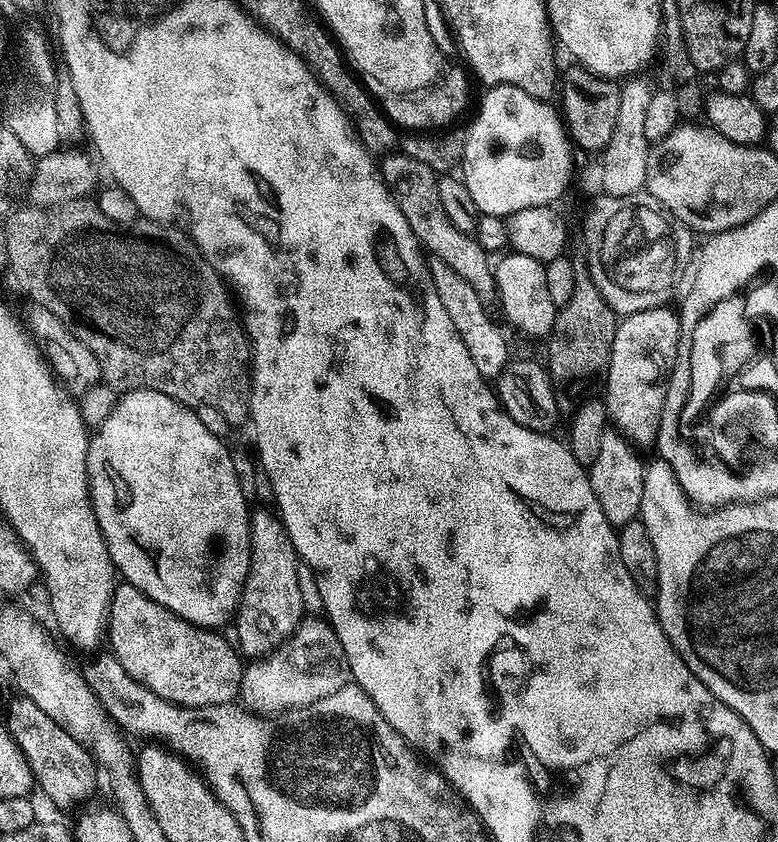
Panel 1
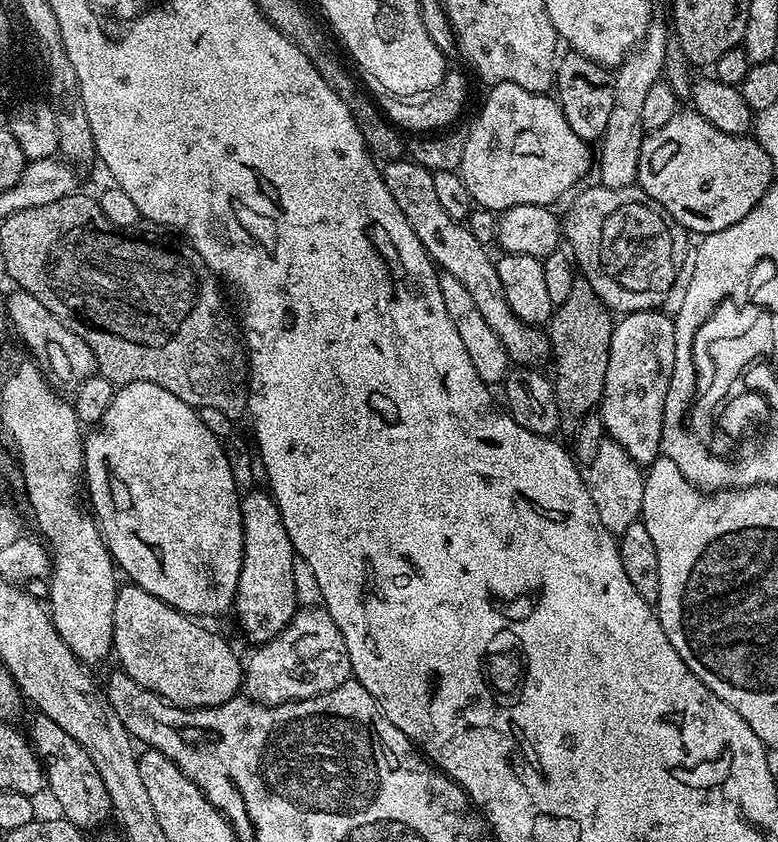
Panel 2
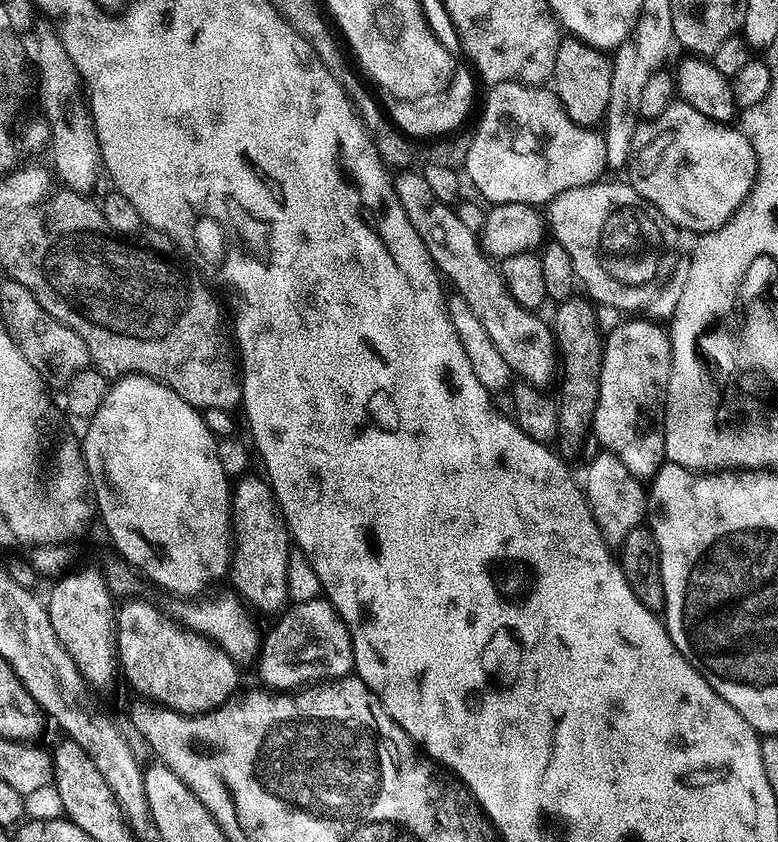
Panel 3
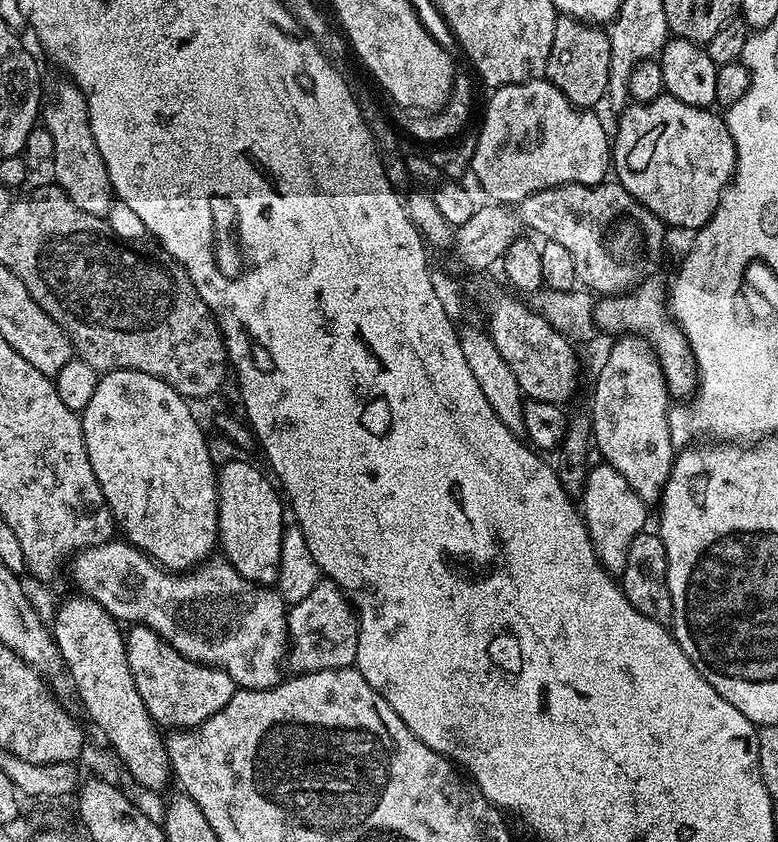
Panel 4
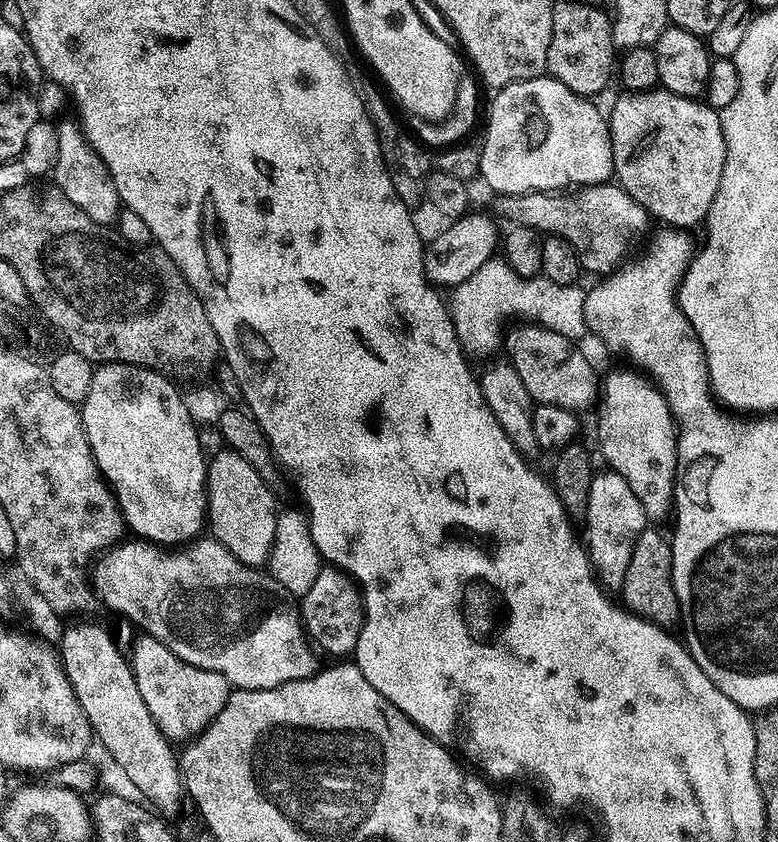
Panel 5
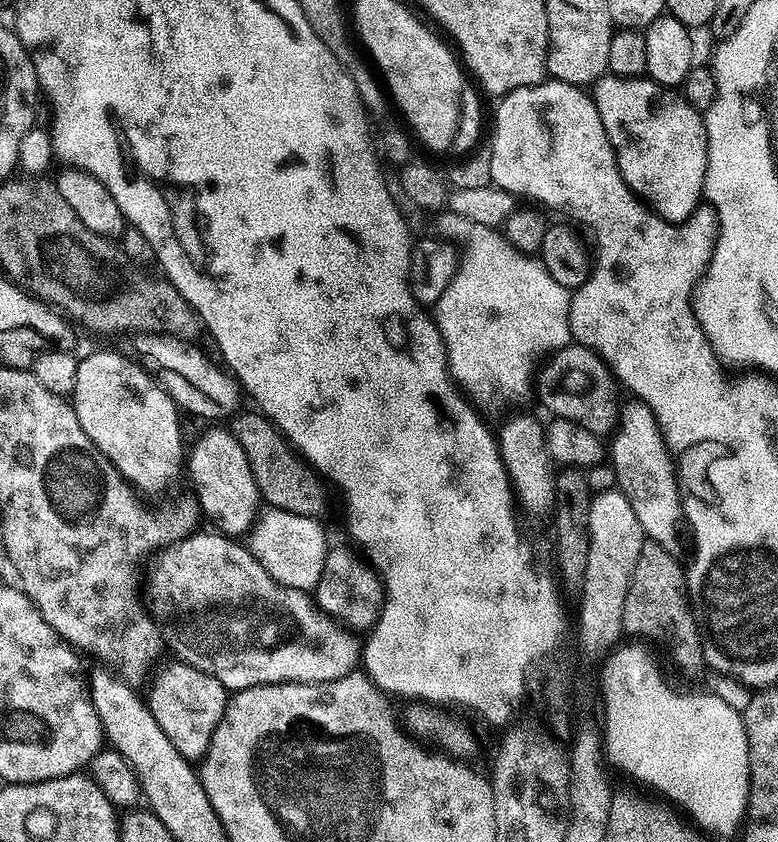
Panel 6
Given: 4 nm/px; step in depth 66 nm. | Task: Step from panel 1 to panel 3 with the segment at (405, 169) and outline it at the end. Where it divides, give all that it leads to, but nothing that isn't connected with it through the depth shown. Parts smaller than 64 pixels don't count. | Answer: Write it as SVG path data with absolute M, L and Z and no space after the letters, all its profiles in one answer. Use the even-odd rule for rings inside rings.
M400 170L395 173L398 202L402 202L402 210L406 210L410 226L418 230L418 238L422 238L422 246L426 246L437 272L449 285L452 283L456 287L455 295L468 304L474 317L490 334L491 341L498 348L498 353L502 354L513 377L538 389L547 389L547 384L551 380L553 383L558 376L556 337L552 334L549 321L545 317L543 320L535 311L523 308L512 297L506 282L500 277L499 267L485 256L477 233L463 225L453 207L438 199L423 174L412 171Z

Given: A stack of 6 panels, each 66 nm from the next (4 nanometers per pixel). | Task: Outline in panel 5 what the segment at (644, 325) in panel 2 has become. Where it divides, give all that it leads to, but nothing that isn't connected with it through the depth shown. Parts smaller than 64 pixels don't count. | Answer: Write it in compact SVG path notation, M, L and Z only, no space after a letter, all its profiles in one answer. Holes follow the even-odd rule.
M637 371L612 372L602 380L602 399L599 401L600 417L596 420L596 444L605 455L608 468L617 472L634 490L634 498L642 504L649 521L669 519L674 508L674 485L676 483L676 437L677 425L672 412L659 388Z

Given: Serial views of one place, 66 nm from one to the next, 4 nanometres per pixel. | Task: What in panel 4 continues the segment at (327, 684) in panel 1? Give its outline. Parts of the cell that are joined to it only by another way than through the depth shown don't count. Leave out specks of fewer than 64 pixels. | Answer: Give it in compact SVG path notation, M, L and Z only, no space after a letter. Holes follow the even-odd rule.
M321 579L307 598L288 608L290 653L287 663L292 663L301 673L353 667L357 658L358 628L359 621L344 589L332 580Z

